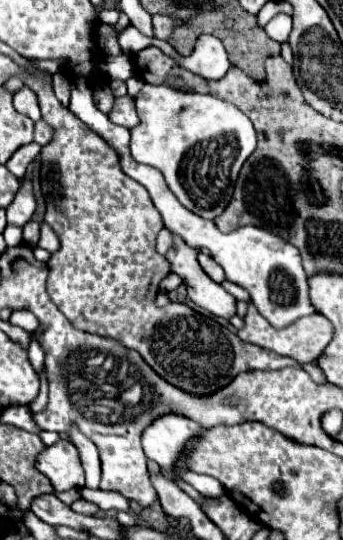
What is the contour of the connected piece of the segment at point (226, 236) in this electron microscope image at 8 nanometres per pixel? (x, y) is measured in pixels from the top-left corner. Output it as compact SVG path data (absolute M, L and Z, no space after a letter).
M73 79L73 83L71 83L69 109L89 129L93 129L99 137L103 137L117 151L119 161L121 161L121 169L131 179L135 179L137 183L141 183L149 191L151 201L157 207L157 211L161 213L165 227L171 233L183 237L183 241L190 247L209 249L211 257L223 267L225 279L229 279L229 281L237 283L239 287L243 287L245 291L249 291L251 303L259 309L259 313L271 325L283 327L283 325L291 325L291 321L297 321L299 317L319 313L315 309L315 305L311 305L311 297L309 297L309 289L307 289L307 275L305 275L305 271L301 267L299 249L295 249L293 245L289 245L281 237L277 237L277 235L273 235L273 233L269 233L269 231L265 231L261 227L253 227L253 225L239 227L239 229L235 229L231 233L221 233L213 225L213 221L199 219L189 209L183 209L183 205L179 205L179 201L171 193L171 189L167 189L167 183L163 181L163 175L159 173L159 169L133 161L133 157L129 155L129 129L123 129L123 127L111 123L109 117L95 107L91 85L87 85L81 79Z

